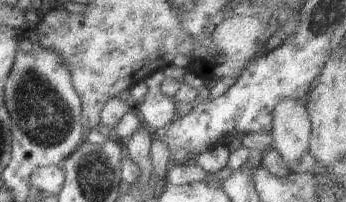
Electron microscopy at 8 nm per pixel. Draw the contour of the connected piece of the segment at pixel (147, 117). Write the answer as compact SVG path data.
M159 70L144 81L147 85L147 94L136 108L140 121L153 133L164 130L177 116L177 104L173 99L163 96L159 90L164 78L164 70Z

